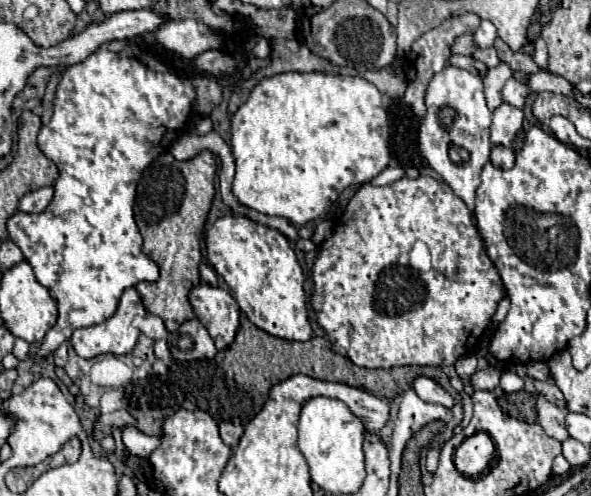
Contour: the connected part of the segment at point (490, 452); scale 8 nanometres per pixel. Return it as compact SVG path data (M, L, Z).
M484 431L466 437L454 451L454 465L466 477L484 473L495 460L496 450L492 437Z

